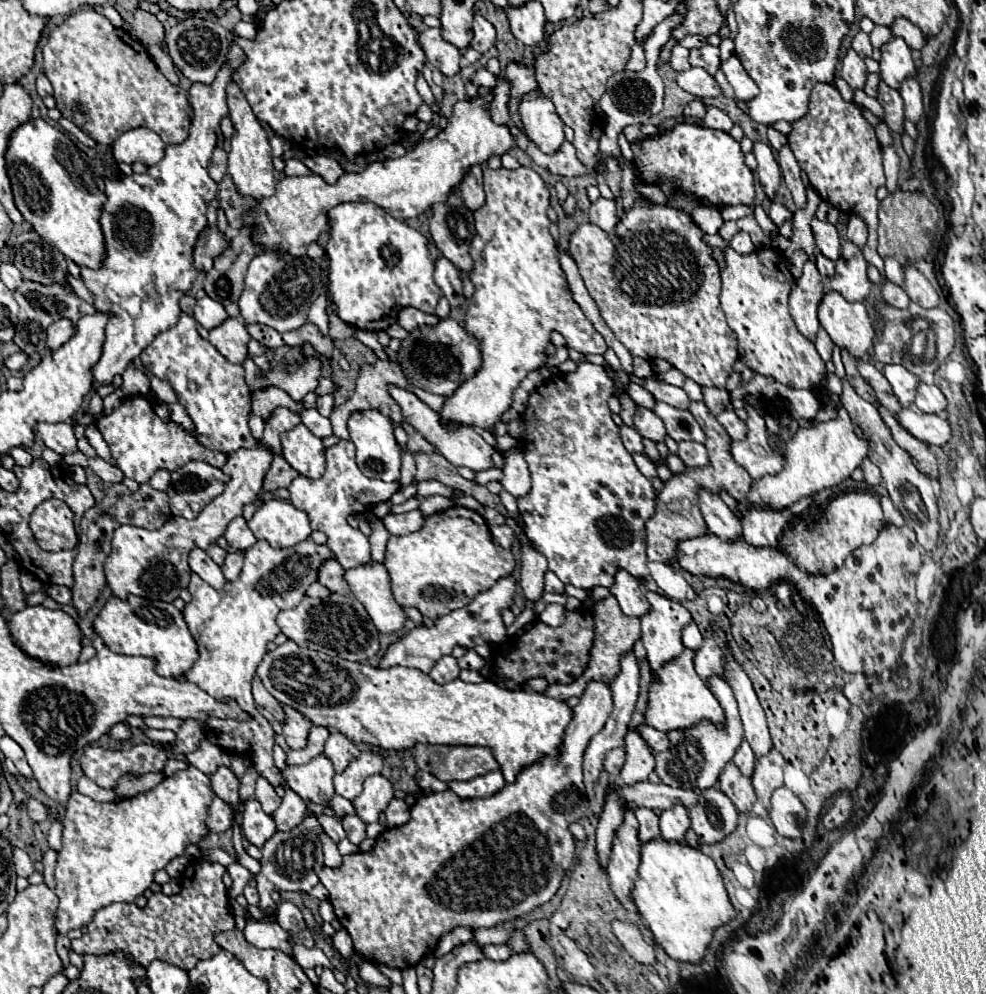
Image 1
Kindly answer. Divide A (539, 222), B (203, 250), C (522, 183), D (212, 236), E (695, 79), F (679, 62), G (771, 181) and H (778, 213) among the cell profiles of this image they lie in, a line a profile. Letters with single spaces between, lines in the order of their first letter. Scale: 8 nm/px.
A C
B D
E
F
G
H

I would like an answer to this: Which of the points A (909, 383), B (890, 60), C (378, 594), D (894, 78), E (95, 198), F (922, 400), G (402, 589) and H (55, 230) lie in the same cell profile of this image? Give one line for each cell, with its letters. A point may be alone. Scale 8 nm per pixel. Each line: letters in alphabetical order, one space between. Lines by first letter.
A
B D
C
E H
F
G

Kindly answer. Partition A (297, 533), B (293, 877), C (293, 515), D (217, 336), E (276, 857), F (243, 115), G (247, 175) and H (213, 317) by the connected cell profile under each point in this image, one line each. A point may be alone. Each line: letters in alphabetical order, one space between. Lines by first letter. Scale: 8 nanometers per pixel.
A C
B E
D
F G
H

